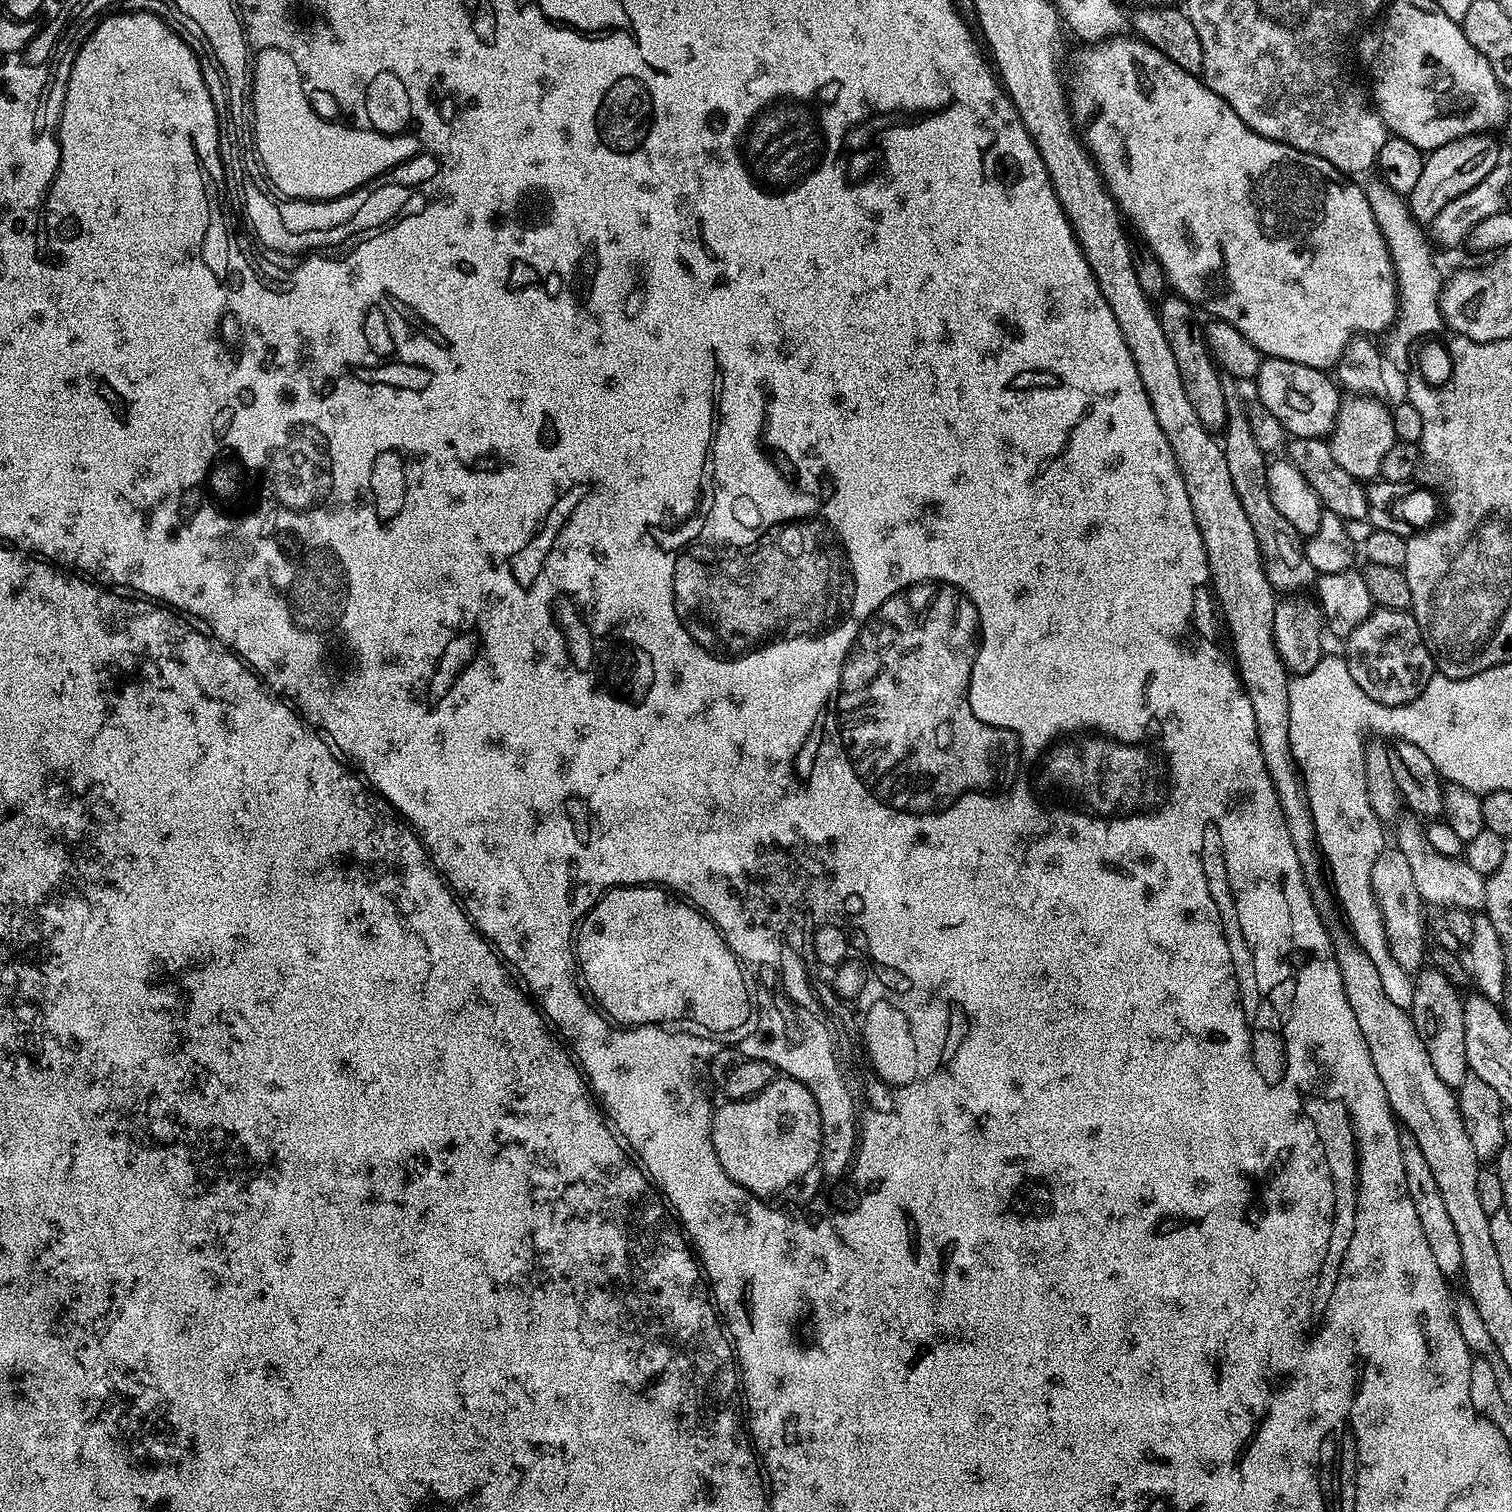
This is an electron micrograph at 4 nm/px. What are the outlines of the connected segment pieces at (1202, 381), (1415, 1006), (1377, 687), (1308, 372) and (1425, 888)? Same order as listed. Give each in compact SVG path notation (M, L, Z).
M1168 294L1159 301L1158 311L1162 334L1166 334L1166 342L1178 366L1178 375L1182 377L1182 386L1186 389L1186 398L1190 398L1190 406L1194 408L1194 414L1198 414L1198 422L1202 422L1209 430L1219 429L1226 418L1226 391L1224 392L1221 375L1208 351L1201 321L1196 321L1197 309L1183 296Z
M1434 966L1425 967L1415 977L1414 983L1416 989L1410 1015L1418 1030L1418 1038L1422 1038L1422 1042L1426 1046L1426 1054L1430 1054L1430 1063L1434 1065L1438 1078L1442 1078L1442 1082L1446 1082L1448 1088L1459 1090L1462 1082L1466 1082L1466 1078L1470 1074L1466 1056L1465 1019L1463 1018L1465 1001L1462 999L1462 995L1460 996L1461 989L1452 984L1450 978L1445 973L1439 972Z
M1377 607L1368 615L1366 622L1354 630L1354 634L1346 637L1346 644L1350 674L1354 682L1362 686L1362 691L1374 698L1374 702L1382 702L1386 706L1414 702L1414 698L1426 690L1430 678L1437 675L1436 664L1422 642L1422 630L1418 630L1418 622L1411 611Z
M1269 356L1261 359L1254 387L1260 395L1257 396L1258 403L1266 410L1270 410L1270 414L1274 414L1278 422L1282 422L1284 431L1289 437L1301 440L1324 438L1336 425L1336 415L1340 413L1342 403L1342 392L1337 381L1327 371L1302 366L1286 358Z
M1401 823L1395 829L1397 832L1394 844L1402 850L1402 854L1406 854L1410 870L1414 874L1414 882L1418 886L1418 894L1424 899L1425 905L1432 907L1433 904L1441 910L1461 908L1471 913L1483 909L1486 898L1484 885L1486 878L1478 874L1478 870L1472 869L1462 858L1438 854L1438 850L1430 846L1428 833L1423 827L1419 828L1416 824L1403 824Z

